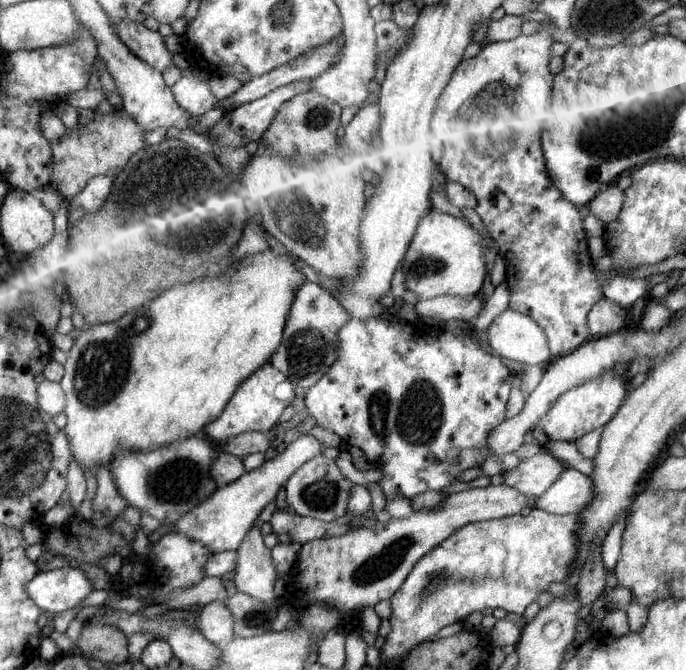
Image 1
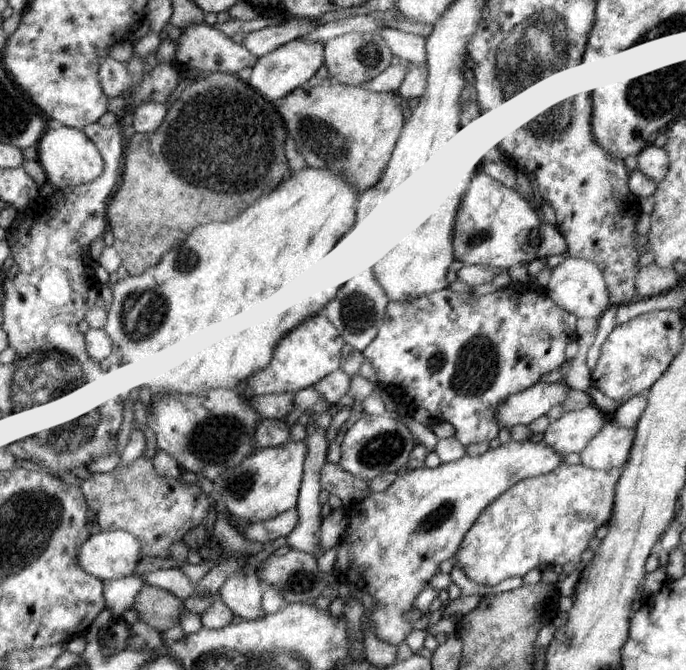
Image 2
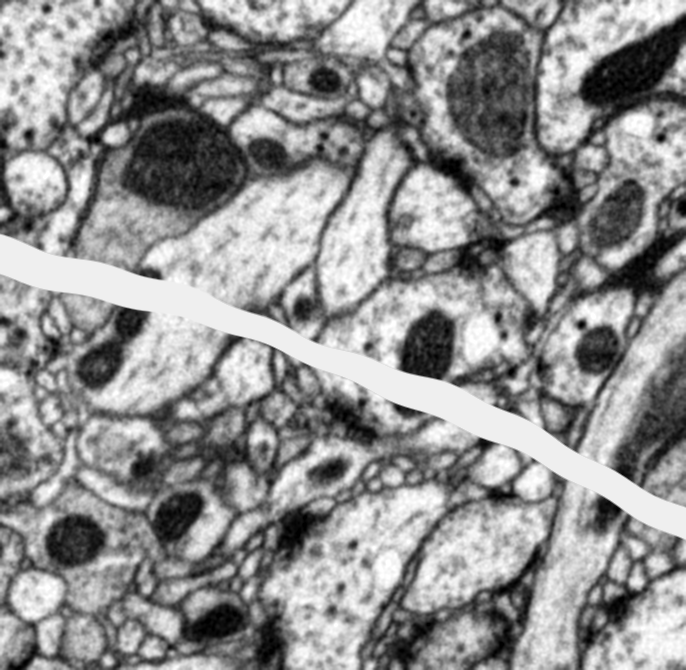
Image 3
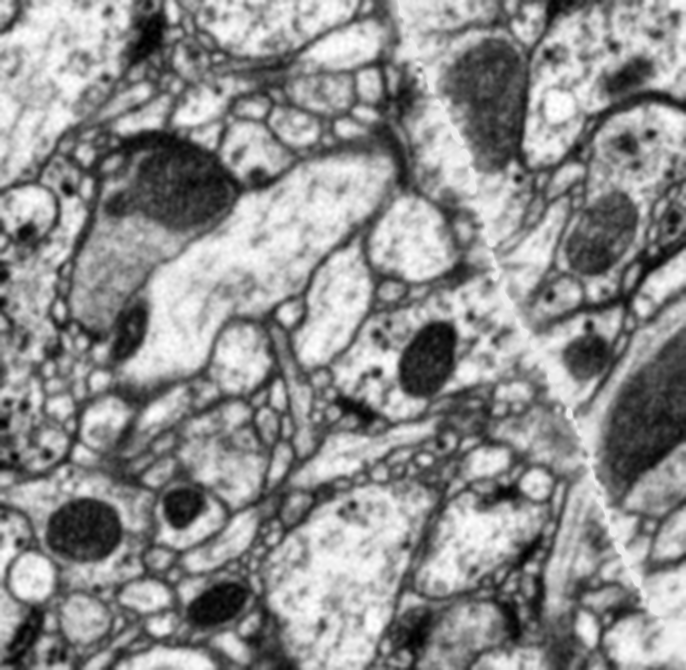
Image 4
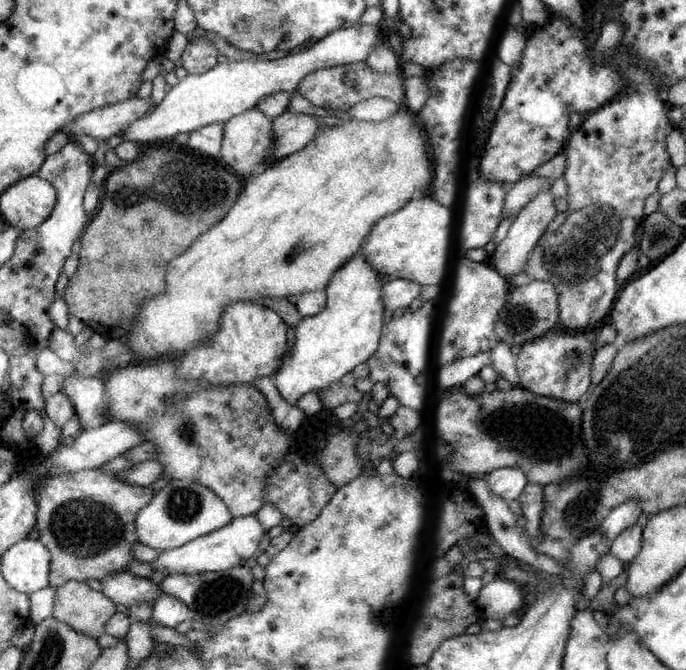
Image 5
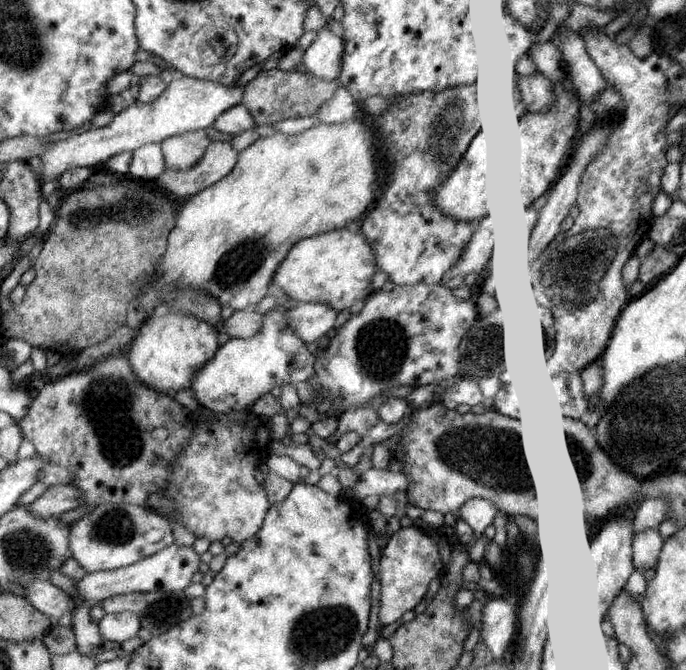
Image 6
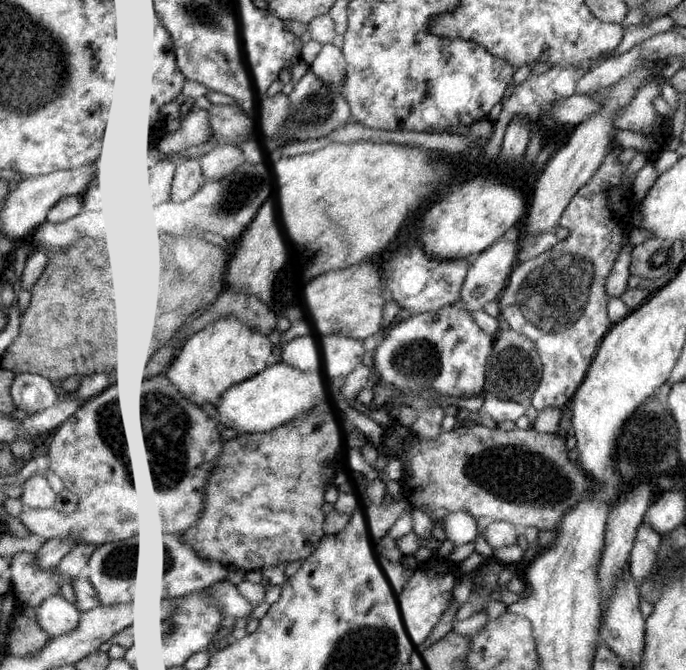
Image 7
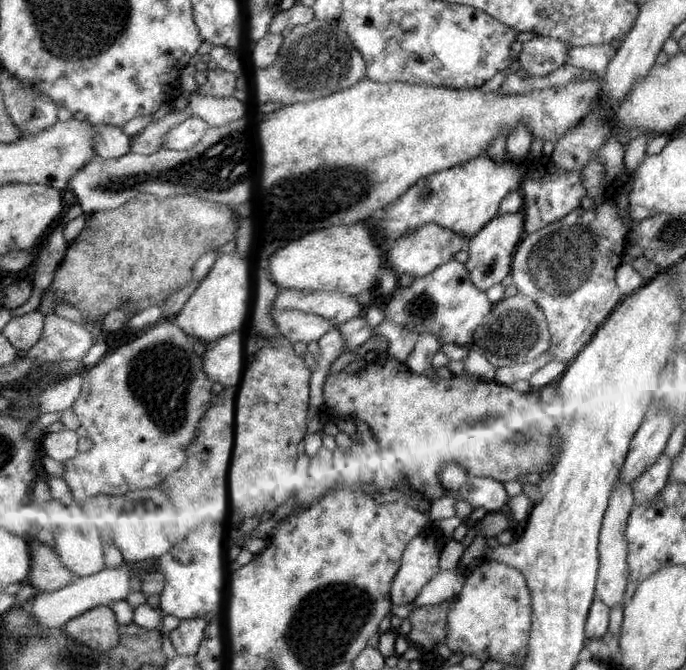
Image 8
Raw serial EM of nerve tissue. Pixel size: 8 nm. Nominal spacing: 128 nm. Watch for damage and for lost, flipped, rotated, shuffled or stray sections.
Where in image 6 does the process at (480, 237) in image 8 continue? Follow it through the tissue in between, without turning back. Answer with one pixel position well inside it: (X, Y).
(476, 252)

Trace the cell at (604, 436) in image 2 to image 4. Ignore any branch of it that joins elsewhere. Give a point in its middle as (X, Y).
(537, 482)

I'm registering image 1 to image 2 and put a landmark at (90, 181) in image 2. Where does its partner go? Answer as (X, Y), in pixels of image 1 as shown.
(41, 249)

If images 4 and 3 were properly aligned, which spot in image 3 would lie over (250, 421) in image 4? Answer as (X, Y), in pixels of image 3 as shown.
(245, 418)

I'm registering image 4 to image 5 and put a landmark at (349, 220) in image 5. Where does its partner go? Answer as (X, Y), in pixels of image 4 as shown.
(334, 224)

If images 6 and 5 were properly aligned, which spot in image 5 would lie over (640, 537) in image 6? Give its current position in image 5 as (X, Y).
(626, 519)

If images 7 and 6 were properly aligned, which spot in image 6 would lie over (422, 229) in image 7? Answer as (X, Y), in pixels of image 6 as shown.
(408, 205)

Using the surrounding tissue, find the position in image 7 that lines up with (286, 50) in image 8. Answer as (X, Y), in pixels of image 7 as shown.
(284, 102)

